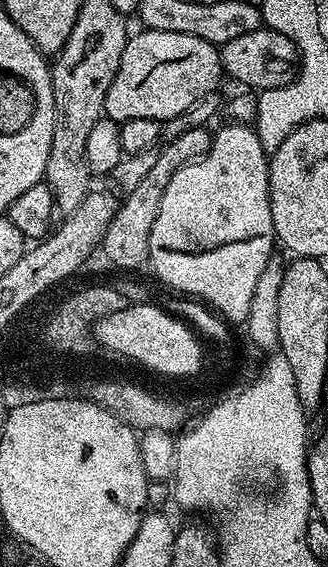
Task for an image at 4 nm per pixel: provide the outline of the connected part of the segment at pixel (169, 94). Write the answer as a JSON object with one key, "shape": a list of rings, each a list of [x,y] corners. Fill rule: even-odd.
{"shape":[[[141,28],[139,32],[133,32],[129,36],[122,51],[122,63],[118,63],[118,75],[114,75],[110,91],[106,91],[105,117],[117,123],[130,119],[154,119],[163,123],[182,115],[192,103],[219,86],[222,66],[217,46],[206,43],[206,39],[198,39],[198,35],[182,35],[178,31]]]}

